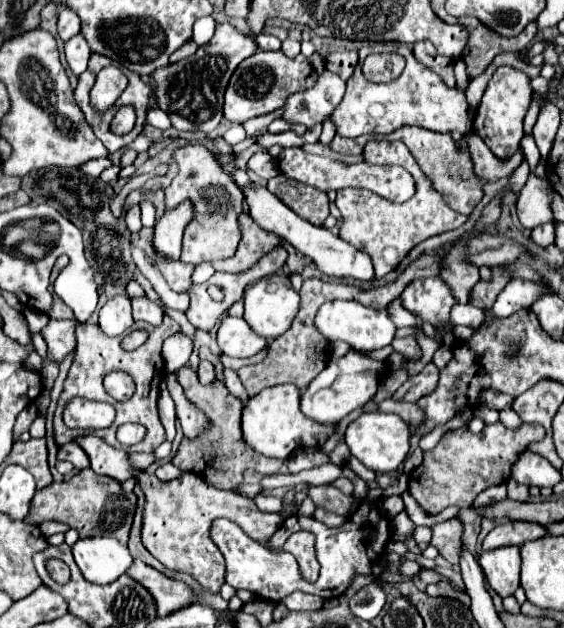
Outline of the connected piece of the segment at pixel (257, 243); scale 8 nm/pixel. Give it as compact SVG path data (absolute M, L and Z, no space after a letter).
M247 213L239 215L239 229L241 229L241 241L237 245L235 255L227 257L227 259L211 261L211 265L213 265L215 271L237 273L241 269L247 269L261 255L265 255L267 251L271 251L275 245L281 243L281 239L277 239L271 233L265 233L259 225L255 225Z

